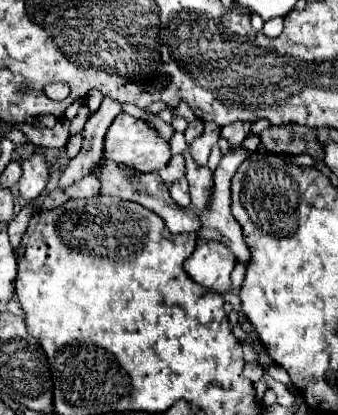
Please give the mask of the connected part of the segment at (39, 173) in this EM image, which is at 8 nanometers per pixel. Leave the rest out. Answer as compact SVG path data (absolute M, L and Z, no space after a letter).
M34 154L30 160L22 162L22 178L20 178L20 196L24 200L36 200L48 184L48 164L42 154Z

